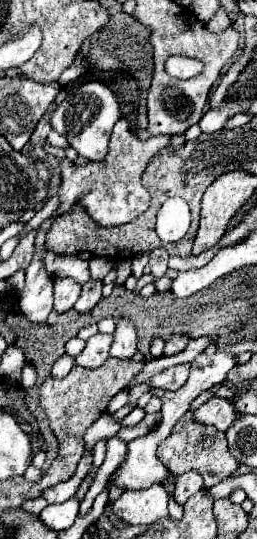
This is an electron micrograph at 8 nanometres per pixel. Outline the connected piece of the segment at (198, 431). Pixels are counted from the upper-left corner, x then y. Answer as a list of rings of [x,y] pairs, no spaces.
[[[192,410],[186,412],[186,416],[182,416],[176,422],[176,426],[172,428],[172,434],[158,446],[158,460],[172,474],[182,474],[182,472],[188,472],[188,470],[200,472],[202,478],[204,478],[204,488],[212,488],[212,486],[216,486],[218,482],[222,482],[224,478],[228,478],[236,472],[238,460],[232,458],[232,454],[228,452],[224,432],[216,430],[214,426],[196,424],[190,414],[192,414]]]

